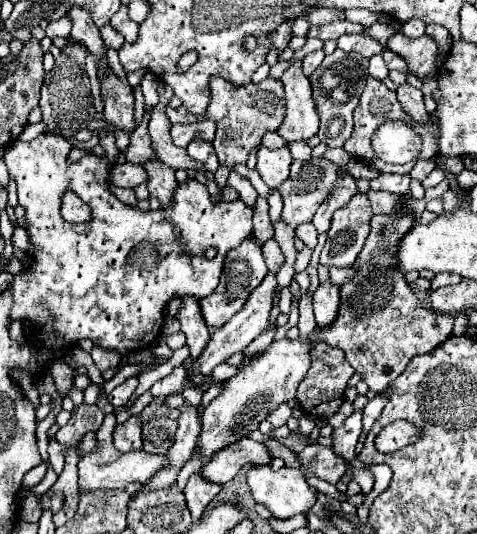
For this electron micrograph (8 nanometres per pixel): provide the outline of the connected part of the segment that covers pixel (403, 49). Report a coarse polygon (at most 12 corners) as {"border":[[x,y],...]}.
{"border":[[395,32],[387,44],[419,76],[435,72],[437,44],[429,36]]}

